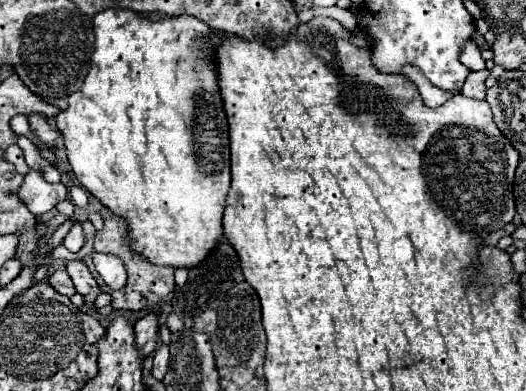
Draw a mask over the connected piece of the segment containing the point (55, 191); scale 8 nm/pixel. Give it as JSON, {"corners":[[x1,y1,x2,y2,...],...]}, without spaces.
{"corners":[[28,169,24,181,18,189,20,201,28,207,36,217,54,209,58,201,68,199,68,189,63,183,50,184,42,179,40,169]]}

